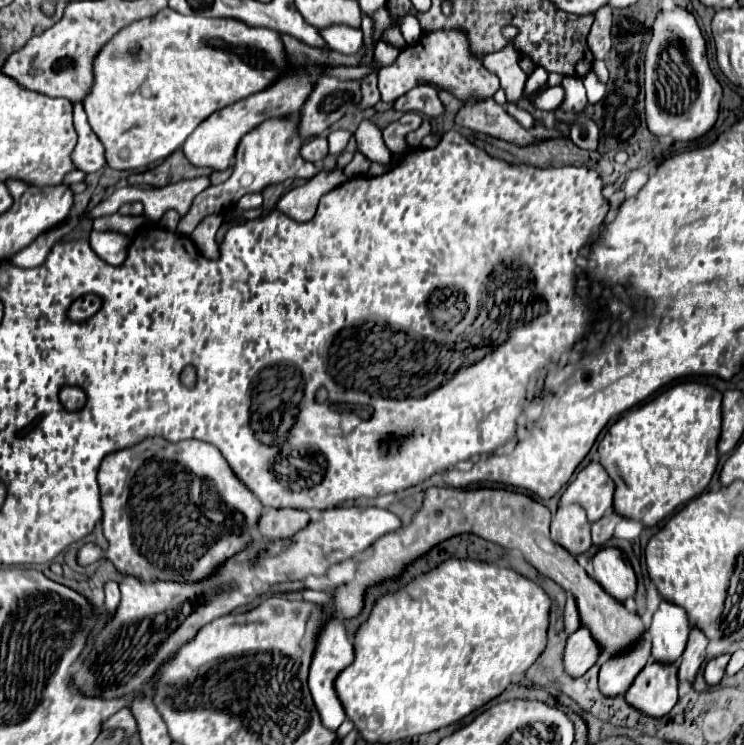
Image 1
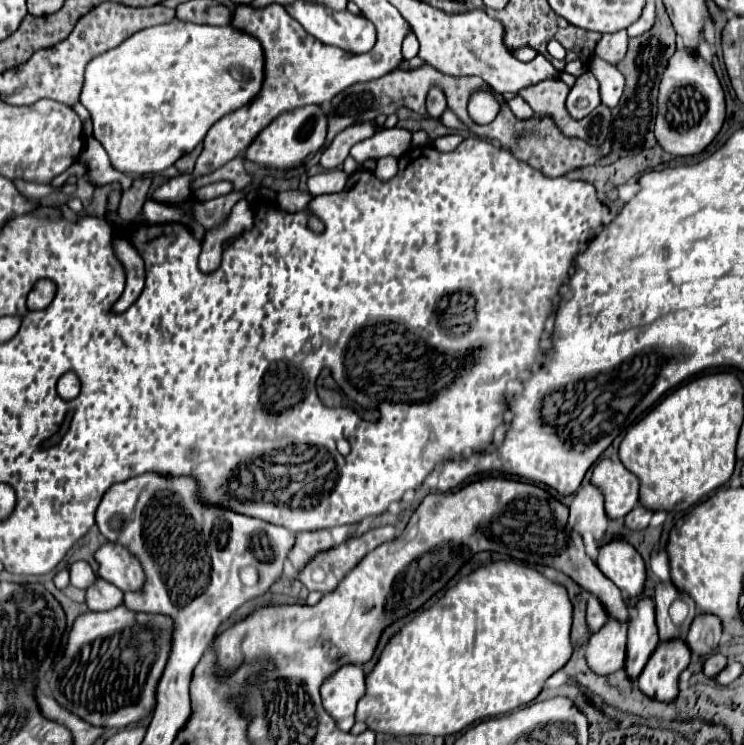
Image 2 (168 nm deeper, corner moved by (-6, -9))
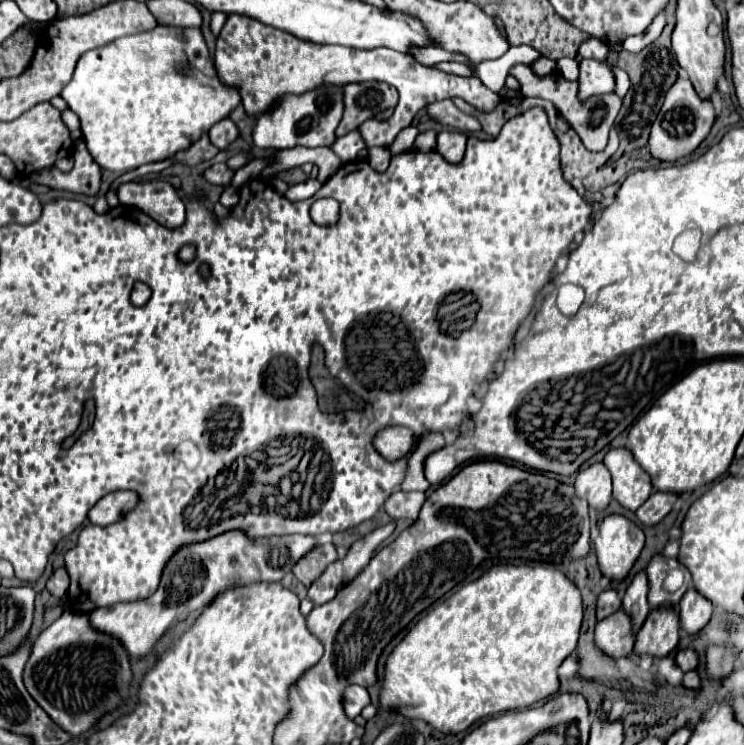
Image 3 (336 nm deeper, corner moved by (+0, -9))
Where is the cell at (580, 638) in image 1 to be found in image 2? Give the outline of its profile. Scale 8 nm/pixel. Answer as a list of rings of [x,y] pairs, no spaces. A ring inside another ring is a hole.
[[[608,619],[608,623],[590,637],[586,649],[588,667],[598,675],[610,675],[624,667],[626,657],[626,625]]]

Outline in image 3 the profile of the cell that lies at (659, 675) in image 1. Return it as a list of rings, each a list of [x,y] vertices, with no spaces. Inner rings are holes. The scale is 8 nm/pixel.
[[[658,609],[658,613],[650,613],[646,623],[642,625],[642,629],[636,635],[636,645],[634,645],[634,653],[636,655],[650,655],[650,657],[666,657],[670,655],[678,645],[678,615],[674,609]]]

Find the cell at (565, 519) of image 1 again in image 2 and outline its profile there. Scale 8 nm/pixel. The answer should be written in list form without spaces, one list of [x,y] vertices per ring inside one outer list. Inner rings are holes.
[[[586,483],[574,495],[570,503],[568,529],[578,531],[580,535],[592,533],[594,539],[602,539],[608,525],[608,515],[604,509],[604,493],[600,487]]]

